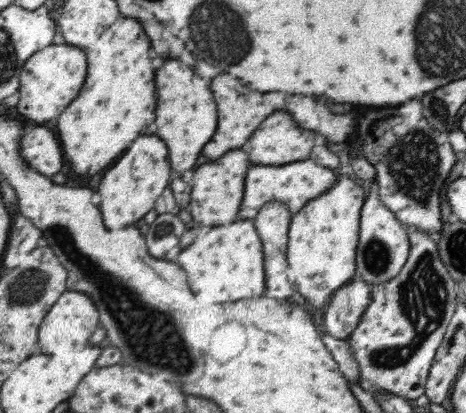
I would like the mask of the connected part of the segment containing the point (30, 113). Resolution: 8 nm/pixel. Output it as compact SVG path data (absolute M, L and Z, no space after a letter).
M67 43L49 45L35 52L25 61L20 74L20 97L16 105L19 115L35 122L59 118L61 112L77 98L79 90L83 88L83 82L87 78L87 66L86 51Z

